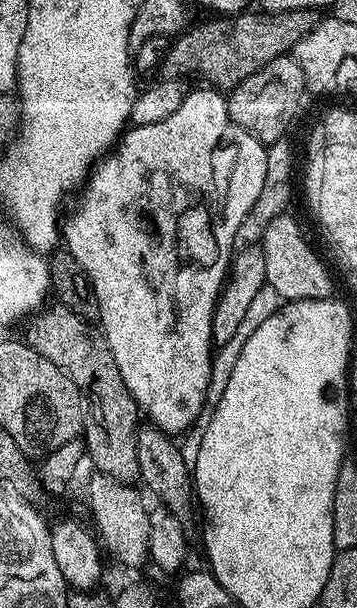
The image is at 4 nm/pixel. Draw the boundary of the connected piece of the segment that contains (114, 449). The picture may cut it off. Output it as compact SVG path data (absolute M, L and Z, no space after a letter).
M62 305L50 306L35 315L36 323L26 335L27 341L39 354L46 356L46 360L62 368L84 395L88 407L82 441L96 470L122 483L135 483L140 478L136 432L142 415L134 396L130 396L130 388L126 388L122 380L122 372L118 372L118 364L114 364L114 352L110 352L108 341L91 321L78 317Z

